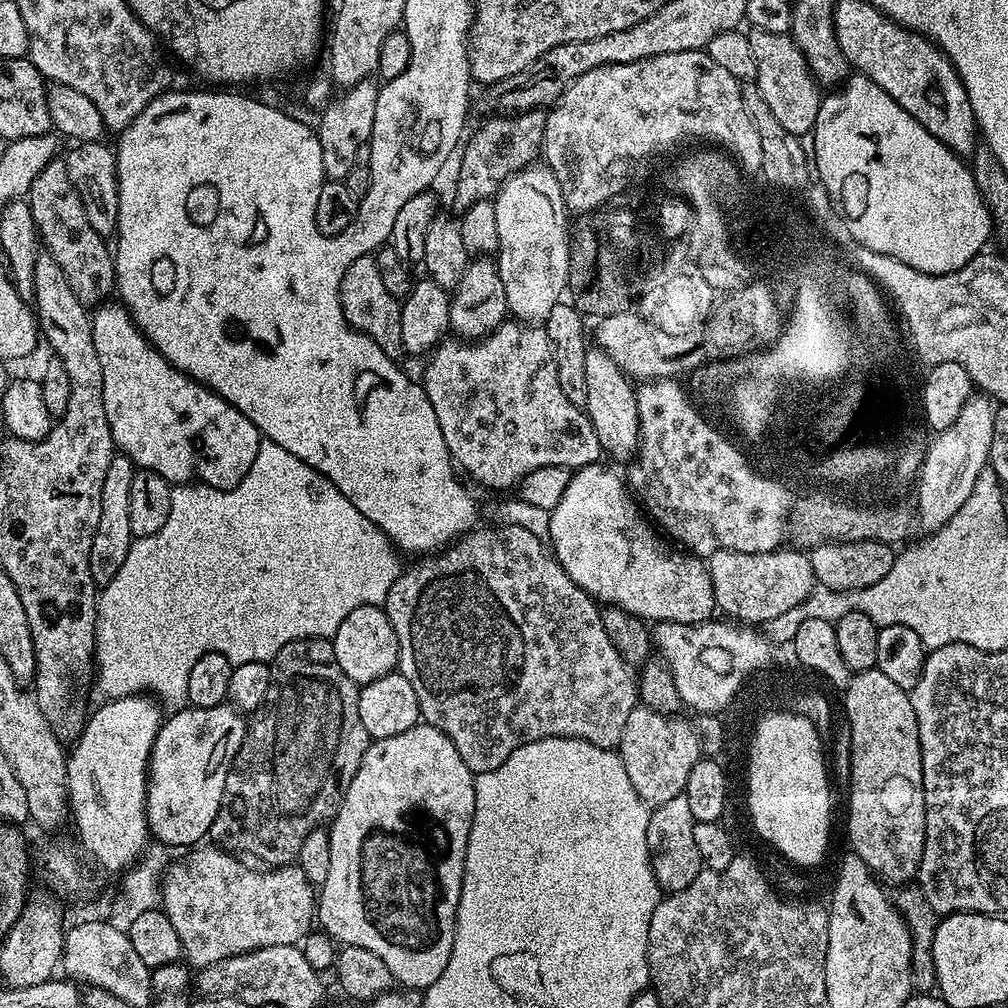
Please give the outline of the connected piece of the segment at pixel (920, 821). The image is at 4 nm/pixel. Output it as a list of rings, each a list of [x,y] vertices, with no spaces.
[[[874,667],[865,672],[858,672],[849,680],[847,688],[843,689],[844,696],[844,716],[848,719],[846,729],[849,738],[852,740],[851,751],[851,783],[847,789],[848,792],[848,840],[852,843],[851,851],[881,881],[893,880],[891,883],[896,886],[904,886],[909,883],[908,880],[917,875],[920,870],[920,859],[924,849],[924,827],[926,826],[926,814],[924,813],[924,783],[922,782],[922,754],[920,753],[920,739],[918,738],[918,718],[914,718],[914,706],[912,697],[902,686],[897,686],[891,678],[886,678],[880,668]]]

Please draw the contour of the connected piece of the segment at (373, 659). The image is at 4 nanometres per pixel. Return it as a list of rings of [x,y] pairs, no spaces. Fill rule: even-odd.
[[[358,606],[358,610],[342,618],[342,626],[338,626],[331,642],[334,658],[338,666],[342,666],[346,678],[361,686],[374,682],[374,678],[382,678],[388,672],[397,671],[400,663],[398,634],[394,634],[394,626],[380,606]]]

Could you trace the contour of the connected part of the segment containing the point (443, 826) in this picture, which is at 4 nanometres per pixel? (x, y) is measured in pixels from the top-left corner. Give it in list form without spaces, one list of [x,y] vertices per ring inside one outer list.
[[[418,723],[410,730],[402,730],[402,734],[394,734],[394,738],[382,738],[369,743],[366,754],[362,758],[362,766],[358,766],[358,774],[354,774],[354,782],[346,790],[340,803],[340,809],[330,821],[327,829],[330,842],[330,871],[323,884],[318,888],[318,924],[333,940],[341,945],[362,946],[362,950],[371,950],[386,962],[393,981],[408,990],[429,988],[446,970],[446,962],[450,958],[450,950],[454,946],[454,930],[456,929],[456,911],[462,894],[462,878],[466,862],[466,846],[470,838],[470,826],[474,818],[474,798],[476,797],[476,776],[462,762],[458,750],[454,750],[454,742],[442,734],[432,724]]]

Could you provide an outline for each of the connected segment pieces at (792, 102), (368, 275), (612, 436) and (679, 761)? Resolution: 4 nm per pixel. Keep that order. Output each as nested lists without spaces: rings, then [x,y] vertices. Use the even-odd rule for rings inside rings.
[[[752,28],[747,33],[750,50],[754,54],[756,78],[754,83],[761,91],[762,98],[770,106],[771,113],[783,129],[799,138],[811,133],[818,118],[818,110],[822,99],[821,85],[816,83],[810,66],[806,62],[804,52],[788,34],[770,34],[766,30]]]
[[[369,254],[358,258],[358,262],[350,262],[340,283],[340,301],[342,314],[352,329],[369,336],[392,360],[399,361],[405,355],[402,346],[401,301],[386,290],[375,255]]]
[[[595,346],[589,347],[586,354],[586,398],[586,411],[594,426],[594,434],[598,434],[601,449],[616,460],[631,461],[640,446],[636,388],[623,370],[601,348]]]
[[[638,706],[630,710],[630,718],[626,718],[626,727],[622,730],[618,745],[622,766],[626,766],[626,774],[634,790],[638,790],[638,798],[652,808],[662,806],[662,802],[670,802],[670,798],[684,795],[686,778],[690,778],[690,770],[694,770],[702,758],[692,721],[688,718],[683,720],[682,717],[680,714],[667,716]]]

